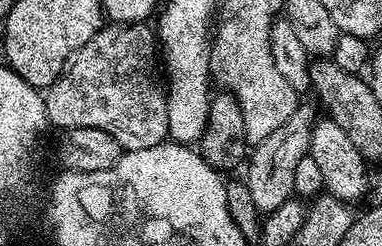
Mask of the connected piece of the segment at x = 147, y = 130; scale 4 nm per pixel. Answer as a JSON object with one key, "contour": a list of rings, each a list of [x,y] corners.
{"contour":[[[148,22],[102,26],[87,45],[73,54],[64,73],[44,92],[46,120],[60,129],[103,129],[103,133],[111,133],[125,151],[151,149],[151,145],[169,139],[167,91],[162,80],[161,83],[157,80],[157,71],[159,75],[159,40]]]}

